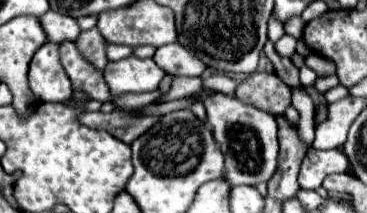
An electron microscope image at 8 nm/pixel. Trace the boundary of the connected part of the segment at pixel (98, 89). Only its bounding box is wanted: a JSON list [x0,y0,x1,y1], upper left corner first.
[60,41,112,103]

